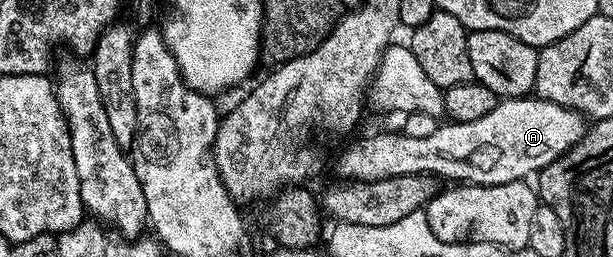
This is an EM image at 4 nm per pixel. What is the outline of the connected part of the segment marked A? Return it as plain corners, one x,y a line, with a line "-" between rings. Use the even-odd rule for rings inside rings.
533,94
501,98
491,114
483,114
475,122
438,123
435,134
427,134
427,138
411,138
403,130
365,136
342,150
337,172
345,182
432,174
449,180
445,182
506,184
540,172
579,143
586,131
586,117
574,108
564,108

